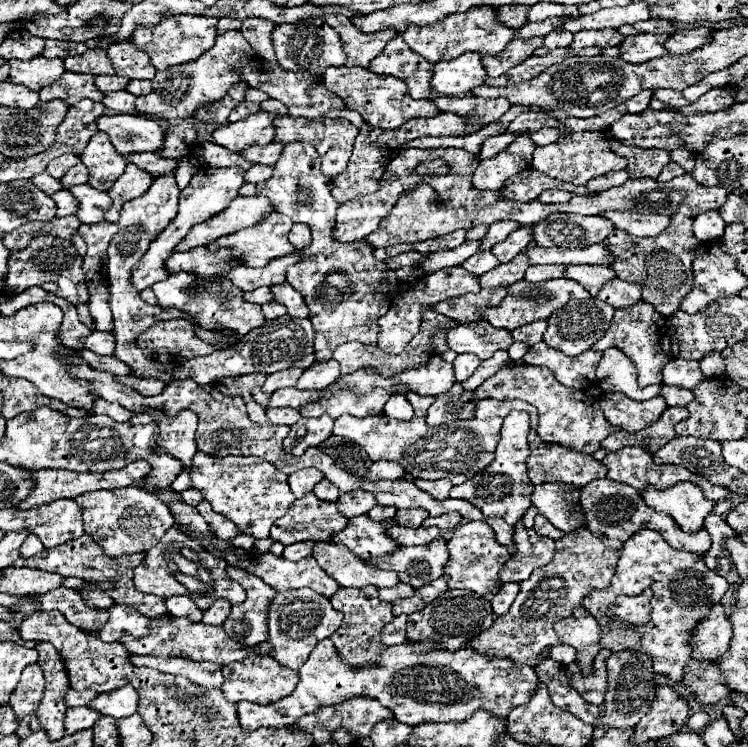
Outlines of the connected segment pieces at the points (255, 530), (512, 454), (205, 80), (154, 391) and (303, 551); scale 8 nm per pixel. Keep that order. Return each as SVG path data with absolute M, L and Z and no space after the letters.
M198 451L194 457L194 467L190 469L190 477L192 485L202 491L204 499L216 513L228 517L242 533L256 539L270 537L270 527L274 521L280 519L296 499L288 487L288 477L260 457L228 455L224 459L218 459Z
M512 411L504 419L502 439L496 449L496 459L482 473L474 475L472 479L464 481L462 485L452 487L450 497L470 501L484 513L484 517L500 517L506 523L516 525L516 521L522 519L522 515L530 507L528 497L532 495L532 489L534 489L534 485L526 473L526 457L530 453L528 441L526 441L528 431L530 431L530 415L526 411Z
M228 31L224 35L218 35L214 47L208 49L204 57L198 57L188 65L174 65L172 69L158 71L156 77L152 79L152 91L136 99L136 109L142 115L160 117L160 119L166 119L168 123L188 119L200 105L220 101L224 93L228 93L228 89L236 81L240 81L232 65L248 65L250 61L256 61L256 55L240 31Z
M130 375L118 377L118 381L120 381L122 385L128 385L128 387L132 387L132 389L136 389L136 391L138 391L140 395L144 395L144 397L160 395L162 389L166 387L164 381L138 381L136 377L130 377Z
M302 541L293 544L293 558L286 558L290 561L298 561L303 557L312 556L314 542Z

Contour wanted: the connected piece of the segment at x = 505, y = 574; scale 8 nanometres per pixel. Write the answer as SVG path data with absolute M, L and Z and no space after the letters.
M518 521L518 525L514 527L514 537L518 553L504 563L504 569L500 569L502 583L522 583L534 569L548 565L554 557L554 541L548 537L540 537L534 529L526 529L522 521Z

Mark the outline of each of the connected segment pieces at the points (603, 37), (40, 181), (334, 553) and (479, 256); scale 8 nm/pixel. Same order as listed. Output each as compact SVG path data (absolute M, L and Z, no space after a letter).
M602 29L602 31L578 31L572 41L572 49L582 49L582 47L610 47L610 45L620 45L624 37L616 29Z
M44 171L44 173L40 173L40 175L36 175L36 177L32 177L32 181L34 181L34 185L36 185L36 187L40 187L46 195L52 195L52 193L56 193L56 191L64 189L64 187L62 187L62 183L60 183L58 179L54 179L52 175L48 175L46 171Z
M320 541L314 547L314 559L342 587L374 585L380 589L380 587L392 587L398 583L398 577L394 571L372 569L370 565L360 561L350 549L344 549L344 545Z
M474 253L472 257L468 257L464 263L462 263L462 267L468 271L468 273L472 273L472 275L484 275L484 273L488 273L488 271L492 271L494 267L498 267L500 265L500 261L492 255L492 253Z

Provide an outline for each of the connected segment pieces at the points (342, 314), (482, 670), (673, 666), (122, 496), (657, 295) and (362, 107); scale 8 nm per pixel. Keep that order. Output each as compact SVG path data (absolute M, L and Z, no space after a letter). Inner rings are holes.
M292 143L284 147L284 153L280 155L280 161L274 167L274 175L266 181L266 183L258 183L256 185L256 193L264 195L270 199L274 211L288 215L294 223L304 223L310 227L312 231L312 245L308 249L304 249L302 253L308 253L308 257L304 257L304 261L296 263L294 267L288 269L288 283L298 289L310 309L310 321L314 325L316 331L316 339L314 339L314 353L316 353L316 363L328 361L332 359L332 353L338 345L348 343L348 341L360 341L366 345L374 345L378 339L378 319L388 311L390 299L378 299L374 295L378 293L388 293L388 283L386 283L386 263L376 261L374 259L374 249L366 243L366 241L354 241L354 243L338 243L332 241L332 229L334 229L334 219L336 219L336 209L338 209L338 201L330 195L330 183L332 179L322 175L320 171L320 155L316 153L316 149L310 143ZM340 275L342 283L328 283L328 277Z
M324 639L312 649L308 661L300 667L300 681L296 685L296 689L290 693L290 697L284 697L270 705L256 705L256 703L248 703L248 701L238 703L240 725L248 731L254 731L260 727L288 727L304 713L312 713L312 709L318 709L322 705L336 705L340 701L346 701L348 697L356 697L356 695L366 695L366 697L378 699L384 707L388 707L398 717L398 721L408 723L412 727L418 723L424 723L424 721L444 721L444 723L464 721L476 709L488 709L490 713L506 717L510 713L510 709L514 709L516 705L524 705L524 701L528 701L528 697L532 695L532 689L536 689L540 685L532 667L518 665L510 659L480 657L480 653L472 653L472 649L460 649L454 653L440 651L440 653L422 655L422 653L412 653L412 649L408 649L408 643L404 643L404 645L388 647L382 653L378 663L382 663L382 665L372 665L368 669L348 669L348 665L344 665L344 661L340 661L340 657L336 657L336 649L334 649L332 641Z
M642 529L634 533L622 547L620 561L614 573L614 579L608 589L592 591L584 599L584 609L596 617L602 625L602 647L612 651L640 651L652 657L652 669L658 675L668 677L670 681L682 679L682 669L690 659L690 633L700 621L700 617L708 615L712 603L718 603L726 593L728 583L722 575L710 571L704 563L704 557L698 553L676 551L672 549L660 533ZM646 587L654 591L652 597L652 619L644 627L626 627L616 625L610 627L608 605L618 595L640 595Z
M134 485L124 487L124 489L116 489L116 491L96 491L96 493L84 493L80 497L74 499L78 503L78 507L82 509L84 515L84 533L90 535L108 557L122 557L122 555L130 555L136 553L138 549L152 549L160 537L174 525L174 517L170 513L170 509L166 505L160 505L160 499L144 489L138 489Z
M677 213L671 217L669 227L656 237L632 237L612 231L606 237L606 245L618 279L644 285L642 297L646 303L652 303L664 317L670 317L680 307L682 297L692 287L692 249L700 245L692 233L692 219Z
M344 65L342 67L330 67L322 73L322 79L324 79L324 85L332 93L336 93L346 103L348 109L358 111L362 115L362 119L366 123L370 123L372 127L396 129L412 117L432 117L432 115L438 113L434 101L412 99L404 81L394 79L394 77L376 75L376 73L372 73L370 69L364 69L364 67L344 67Z

